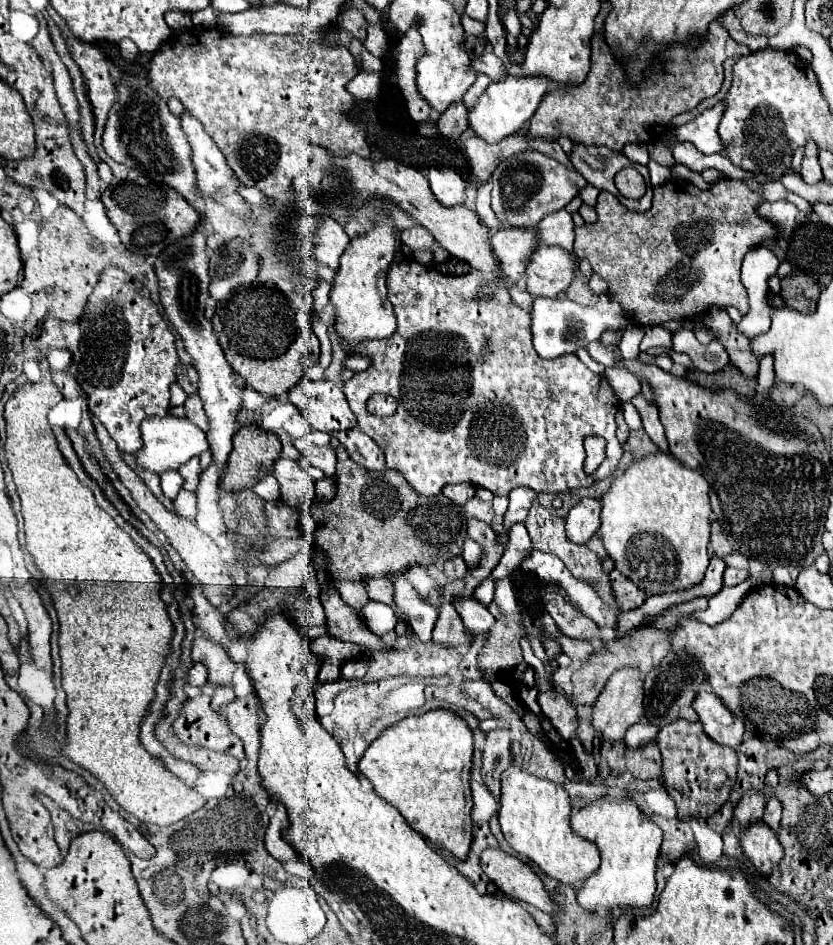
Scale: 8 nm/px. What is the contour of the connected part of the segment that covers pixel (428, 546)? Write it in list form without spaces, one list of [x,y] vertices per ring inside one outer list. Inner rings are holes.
[[[351,459],[347,473],[343,469],[343,483],[327,477],[315,481],[313,495],[309,485],[305,501],[295,509],[299,511],[301,537],[271,543],[265,553],[249,553],[263,563],[263,567],[257,567],[259,573],[267,573],[269,567],[299,551],[313,555],[316,547],[327,555],[333,581],[365,581],[383,577],[387,571],[405,571],[407,565],[443,565],[461,555],[463,541],[467,539],[467,519],[459,505],[453,505],[443,495],[421,497],[397,471],[377,475],[357,467]]]

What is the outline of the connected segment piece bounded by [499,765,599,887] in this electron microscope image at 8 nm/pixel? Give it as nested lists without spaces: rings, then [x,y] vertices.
[[[509,767],[501,775],[499,825],[507,843],[523,857],[531,859],[547,877],[563,885],[577,887],[589,879],[599,867],[599,851],[593,843],[577,839],[569,825],[571,803],[563,787],[537,779],[521,767]]]

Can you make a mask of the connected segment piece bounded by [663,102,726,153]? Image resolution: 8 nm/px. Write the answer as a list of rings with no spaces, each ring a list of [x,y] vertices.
[[[719,102],[711,109],[705,109],[697,119],[691,123],[677,127],[671,137],[663,139],[665,145],[675,147],[677,143],[689,141],[693,143],[701,153],[721,153],[721,139],[717,135],[717,127],[725,110],[725,103]]]

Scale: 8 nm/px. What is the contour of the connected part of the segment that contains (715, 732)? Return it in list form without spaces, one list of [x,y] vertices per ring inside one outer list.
[[[705,689],[699,691],[693,701],[693,709],[709,739],[731,749],[737,749],[741,745],[745,727],[735,715],[731,715],[731,711],[723,705],[717,695]]]

